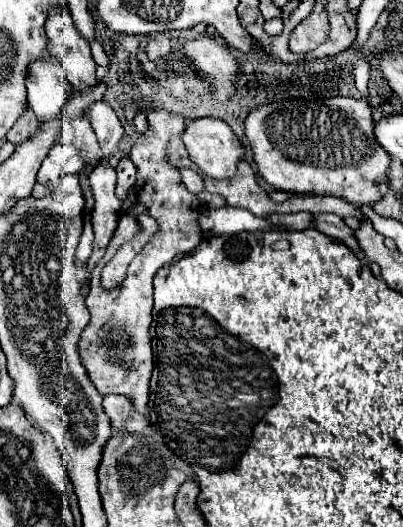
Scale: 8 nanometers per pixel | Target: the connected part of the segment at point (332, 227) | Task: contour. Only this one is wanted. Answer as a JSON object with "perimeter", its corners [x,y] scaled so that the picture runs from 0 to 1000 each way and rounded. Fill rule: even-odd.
{"perimeter":[[[779,406],[779,421],[784,421],[784,433],[799,444],[809,444],[819,452],[834,452],[854,467],[864,467],[883,486],[898,486],[888,455],[878,452],[878,436],[864,433],[849,414],[839,414],[829,406]]]}

